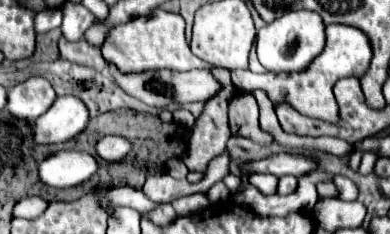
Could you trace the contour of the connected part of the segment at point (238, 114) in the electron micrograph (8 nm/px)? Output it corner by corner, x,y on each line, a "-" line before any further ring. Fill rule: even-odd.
241,93
230,100
228,119
230,130
232,130
234,136
250,138
250,140
254,140
258,146
270,146
272,136
270,136
270,134
264,134
264,132
260,130
260,126
258,126
258,104
252,93

